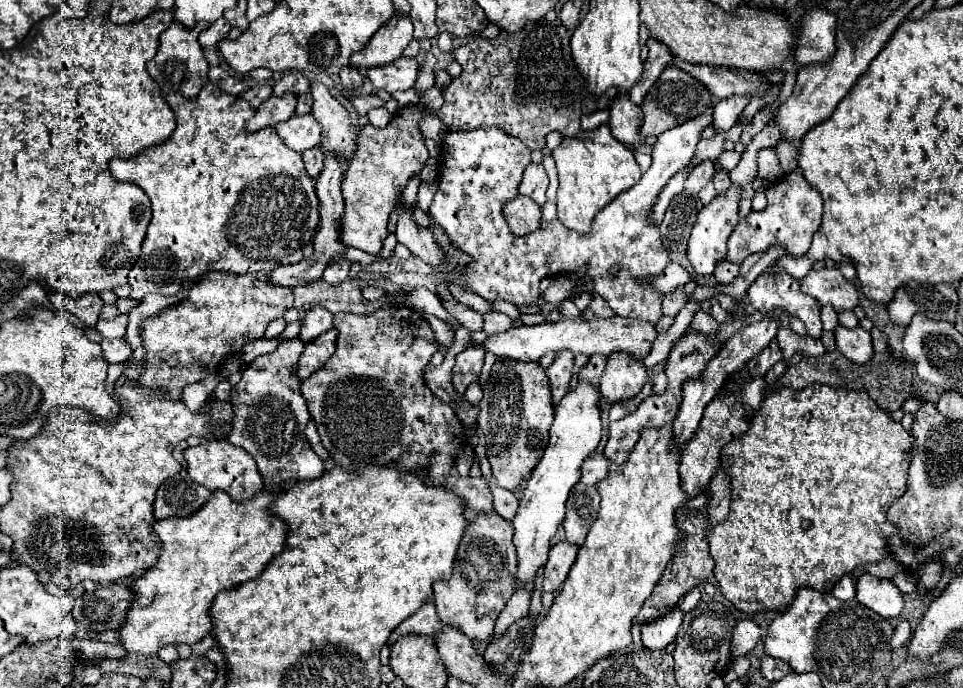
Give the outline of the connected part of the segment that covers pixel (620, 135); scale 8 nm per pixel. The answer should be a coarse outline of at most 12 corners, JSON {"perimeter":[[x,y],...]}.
{"perimeter":[[619,92],[609,106],[609,128],[625,146],[641,140],[643,112]]}

